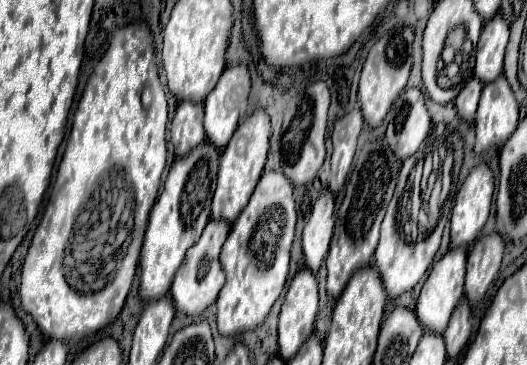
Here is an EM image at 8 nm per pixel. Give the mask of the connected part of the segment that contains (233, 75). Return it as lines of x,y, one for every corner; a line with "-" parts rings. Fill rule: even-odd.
246,65
226,67
218,85
204,101
206,137
218,149
224,149
238,127
240,107
246,103
250,91
250,75

